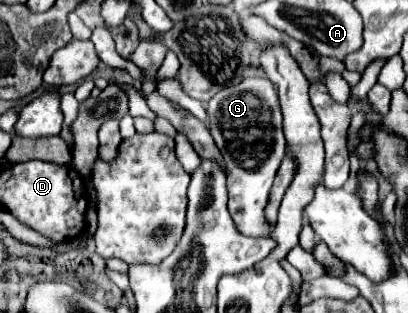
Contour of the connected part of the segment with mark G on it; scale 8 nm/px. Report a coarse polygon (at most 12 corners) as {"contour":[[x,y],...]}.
{"contour":[[246,77],[208,101],[228,209],[268,237],[264,207],[286,155],[278,91]]}

